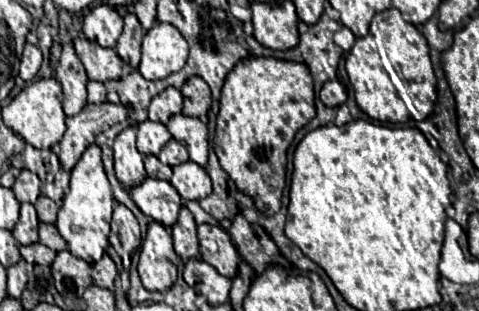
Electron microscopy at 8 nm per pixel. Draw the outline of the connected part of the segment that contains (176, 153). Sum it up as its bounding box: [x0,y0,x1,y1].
[160,140,188,166]

